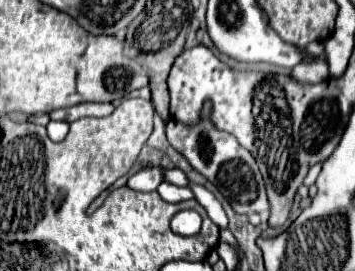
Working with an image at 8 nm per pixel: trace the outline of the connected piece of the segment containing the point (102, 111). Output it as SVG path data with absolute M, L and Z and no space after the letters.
M79 103L67 109L67 121L73 123L81 117L107 117L113 113L113 105L111 103Z

